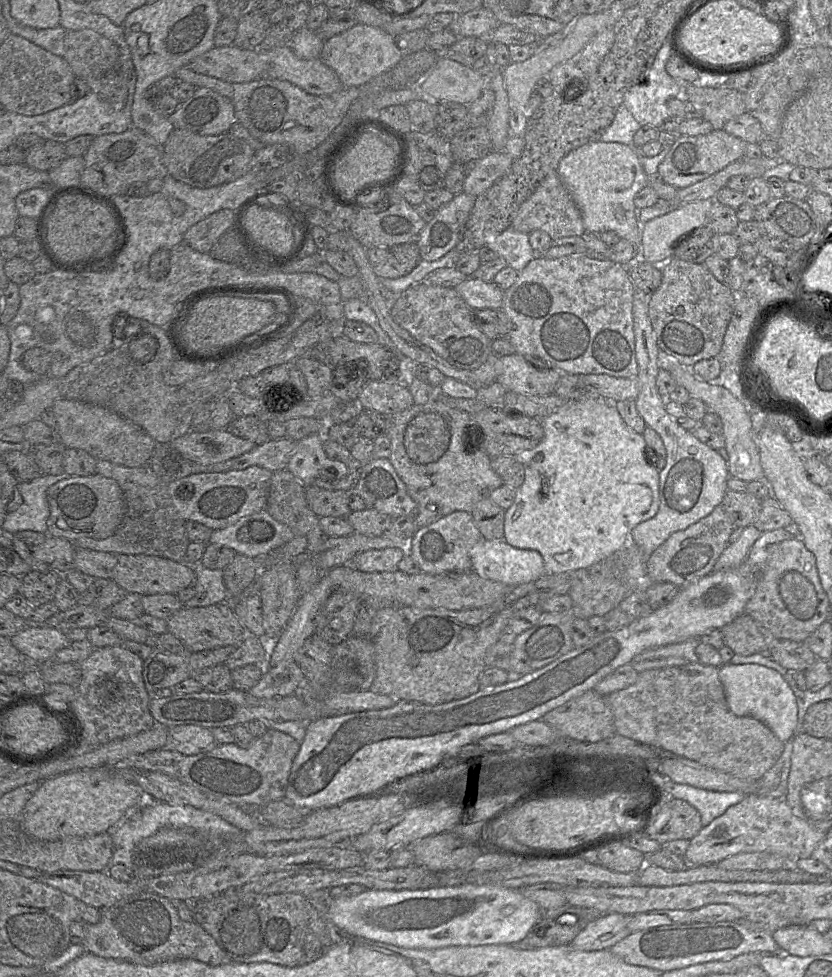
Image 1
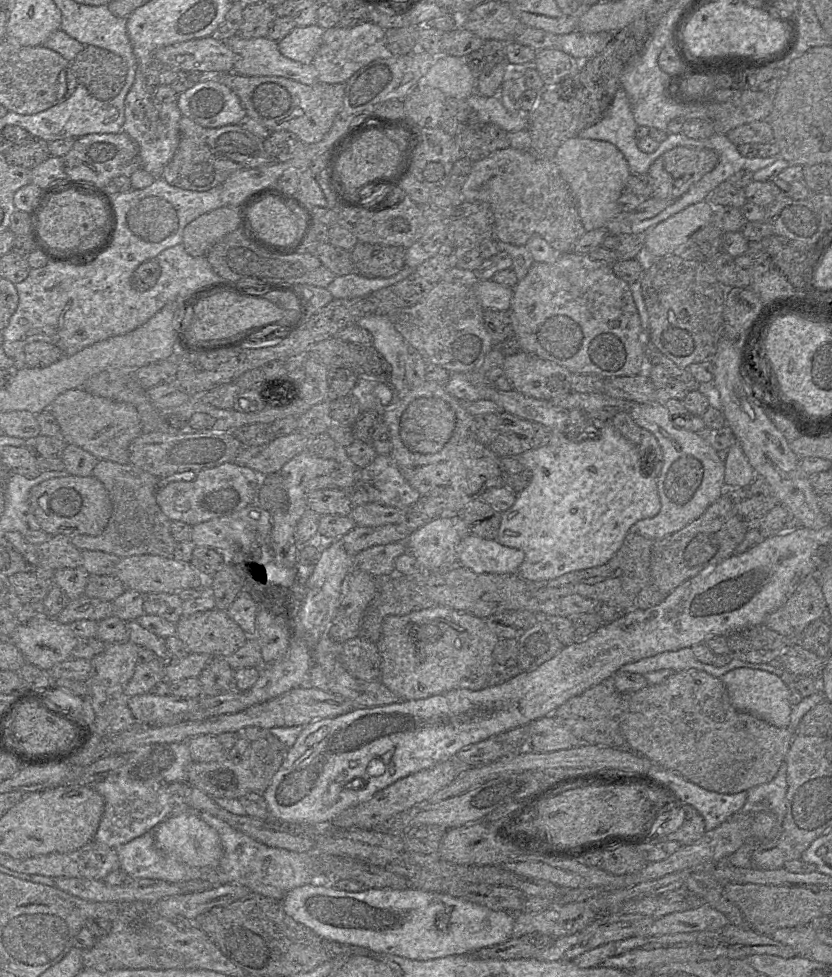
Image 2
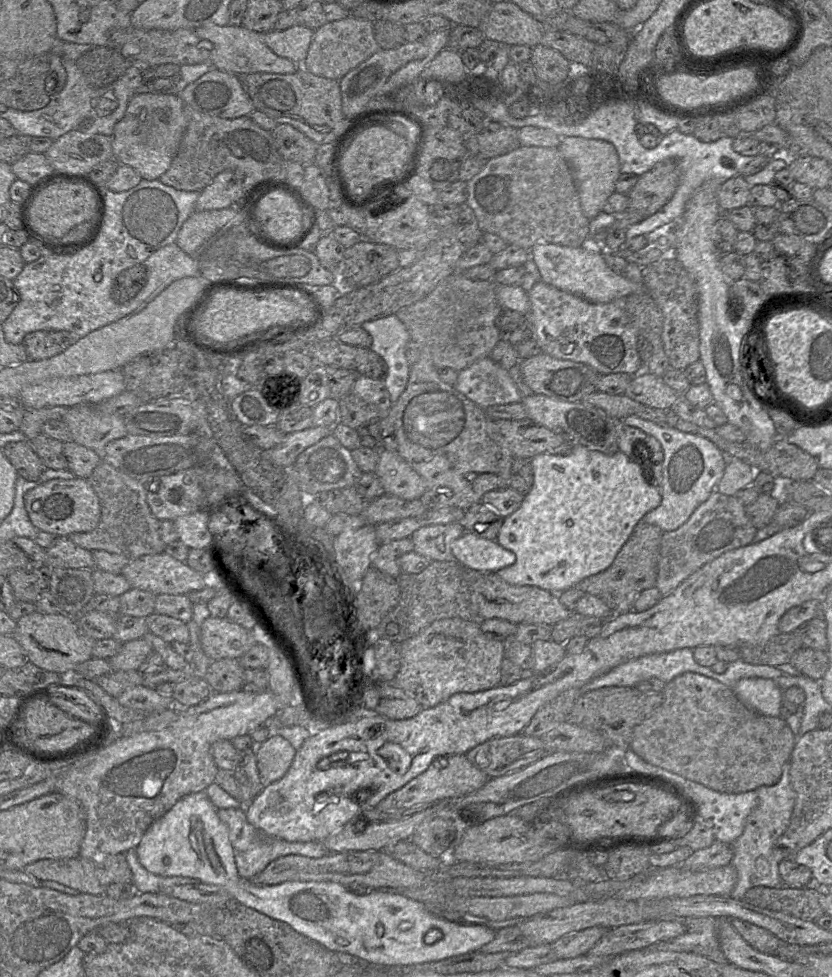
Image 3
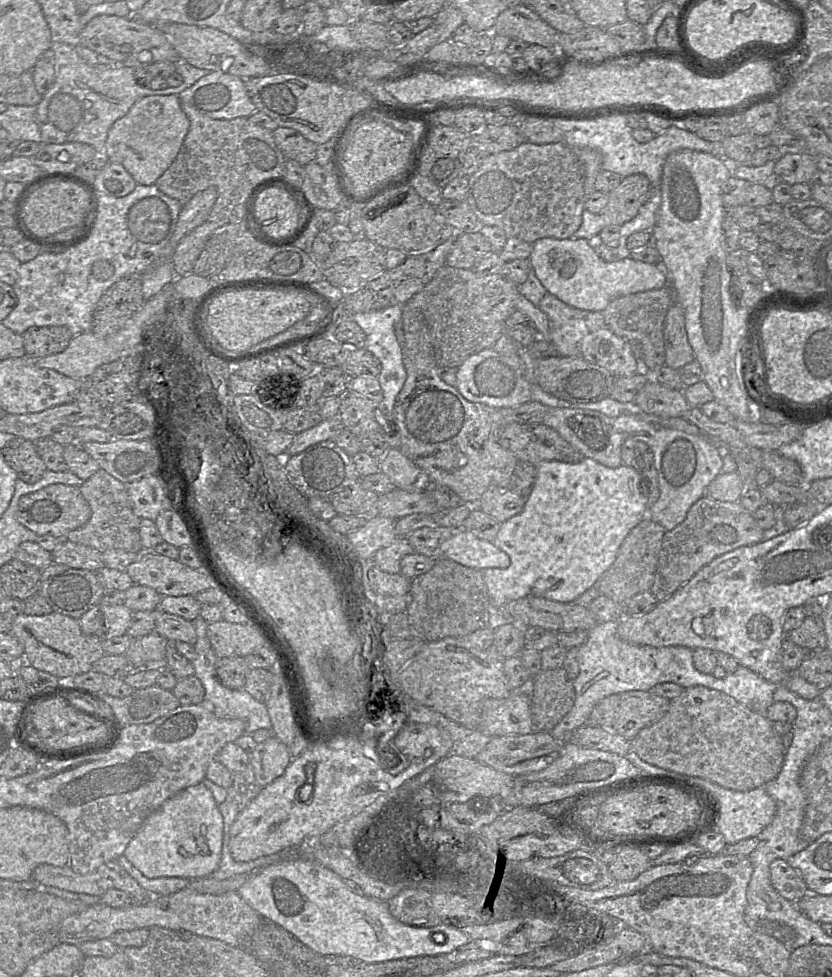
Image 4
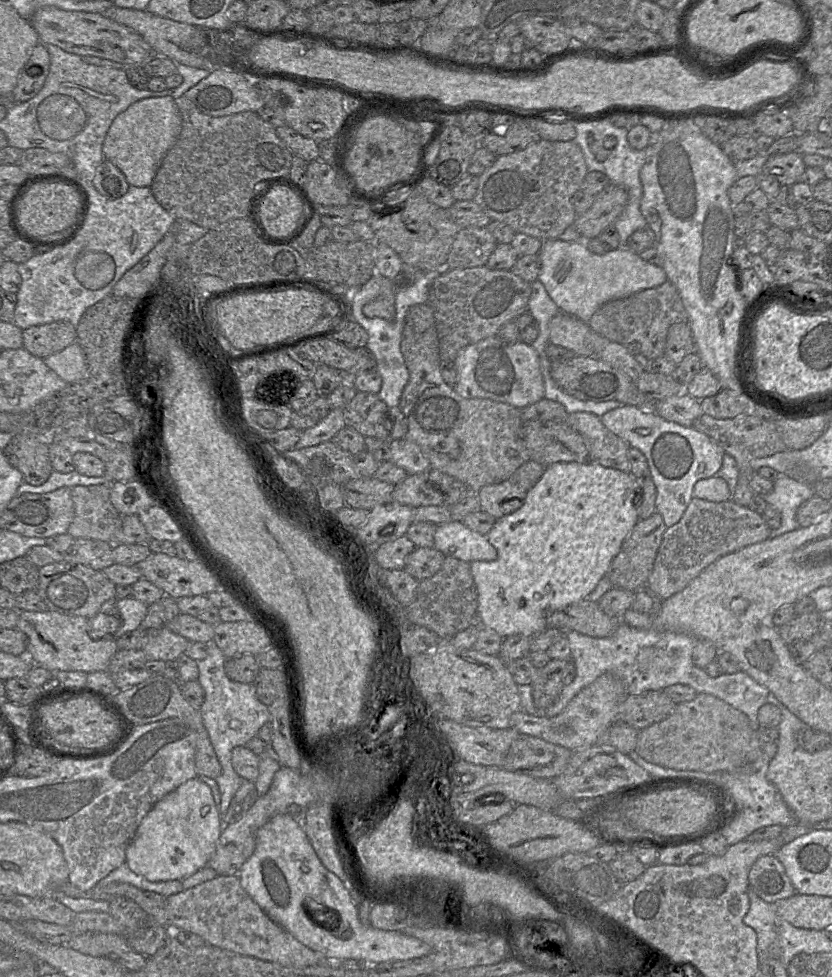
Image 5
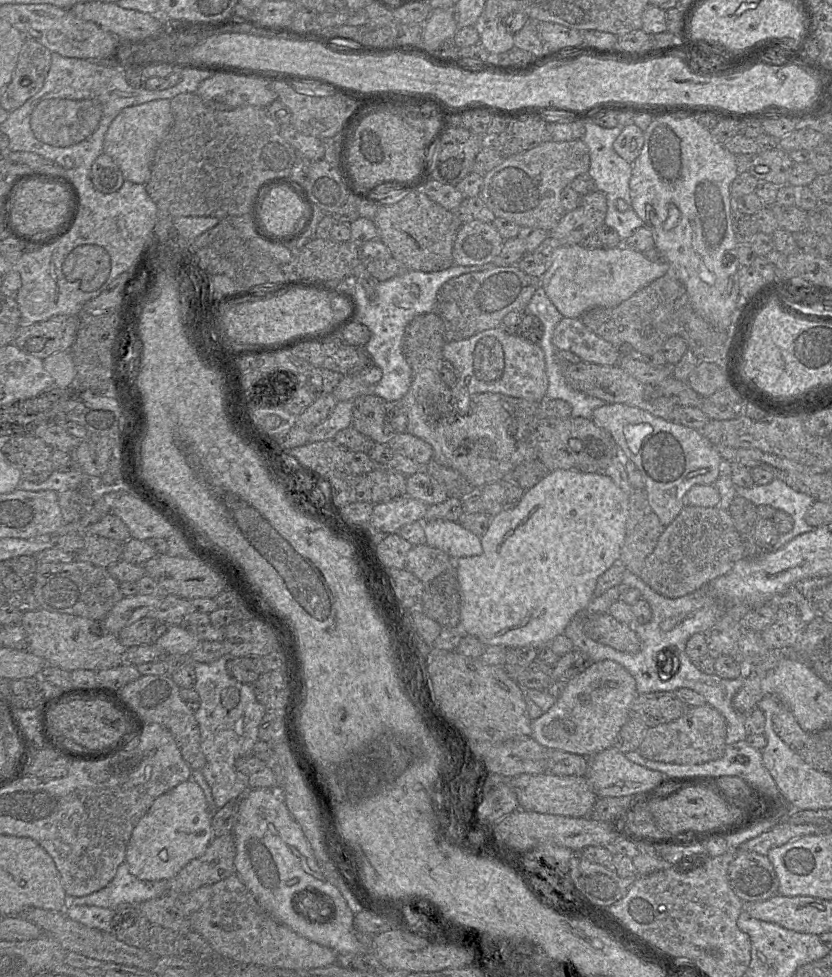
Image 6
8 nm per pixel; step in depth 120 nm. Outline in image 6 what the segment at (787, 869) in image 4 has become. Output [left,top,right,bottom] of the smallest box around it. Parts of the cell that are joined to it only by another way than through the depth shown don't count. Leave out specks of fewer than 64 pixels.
[728,849,779,902]

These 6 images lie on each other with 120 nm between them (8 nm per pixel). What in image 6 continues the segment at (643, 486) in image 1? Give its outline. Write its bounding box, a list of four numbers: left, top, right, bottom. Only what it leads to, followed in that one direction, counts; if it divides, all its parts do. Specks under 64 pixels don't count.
[455,469,629,648]

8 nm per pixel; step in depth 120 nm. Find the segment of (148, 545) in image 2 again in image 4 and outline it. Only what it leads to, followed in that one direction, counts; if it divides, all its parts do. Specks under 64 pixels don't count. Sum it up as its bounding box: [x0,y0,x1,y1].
[65,468,145,554]

